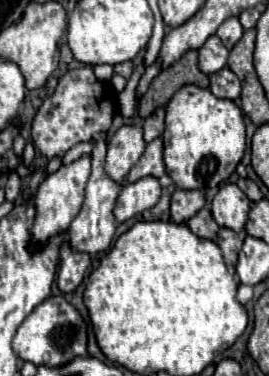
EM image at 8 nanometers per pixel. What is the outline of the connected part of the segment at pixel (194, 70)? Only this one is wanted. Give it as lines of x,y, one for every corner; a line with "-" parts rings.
186,52
176,64
164,68
148,86
148,92
140,98
140,118
148,118
154,108
166,106
178,88
184,84
196,84
208,88
208,76
198,70
198,52

